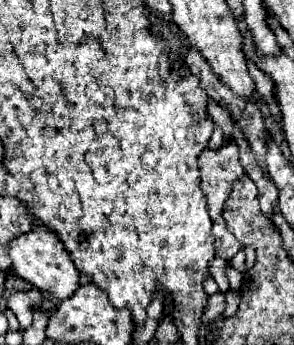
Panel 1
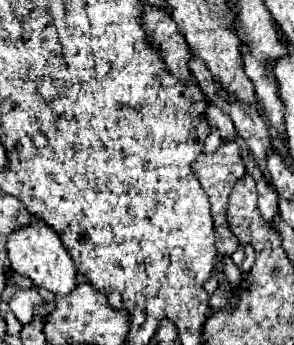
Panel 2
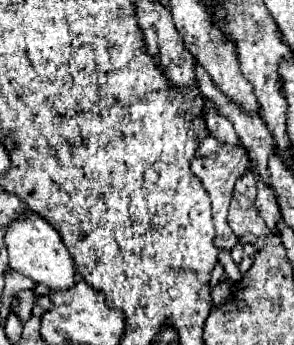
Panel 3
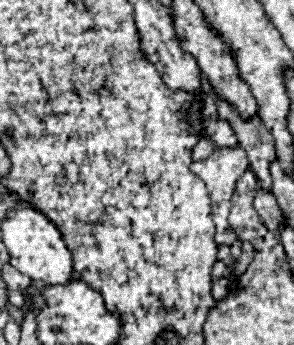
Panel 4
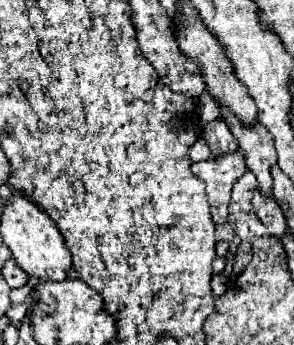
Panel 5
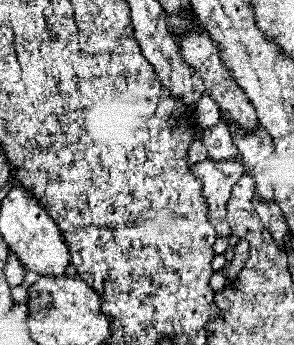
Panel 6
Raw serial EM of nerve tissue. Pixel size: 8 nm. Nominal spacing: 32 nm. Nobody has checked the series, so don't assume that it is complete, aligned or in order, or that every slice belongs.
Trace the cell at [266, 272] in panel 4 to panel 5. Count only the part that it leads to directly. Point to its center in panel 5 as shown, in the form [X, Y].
[260, 327]

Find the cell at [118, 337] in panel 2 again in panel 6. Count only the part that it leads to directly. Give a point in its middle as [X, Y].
[63, 313]

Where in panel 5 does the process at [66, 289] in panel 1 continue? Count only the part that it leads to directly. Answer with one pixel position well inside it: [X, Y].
[38, 247]

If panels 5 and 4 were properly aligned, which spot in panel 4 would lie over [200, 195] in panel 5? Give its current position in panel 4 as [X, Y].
[200, 195]

